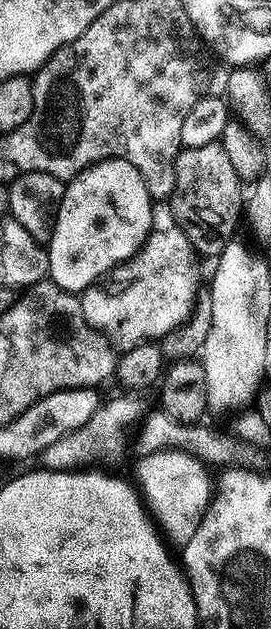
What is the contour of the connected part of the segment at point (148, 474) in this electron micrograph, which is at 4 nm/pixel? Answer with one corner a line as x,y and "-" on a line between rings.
159,450
146,453
136,465
138,492
161,534
173,546
183,547
190,543
190,535
198,531
200,514
208,510
210,500
209,470
198,458
185,456
178,450

